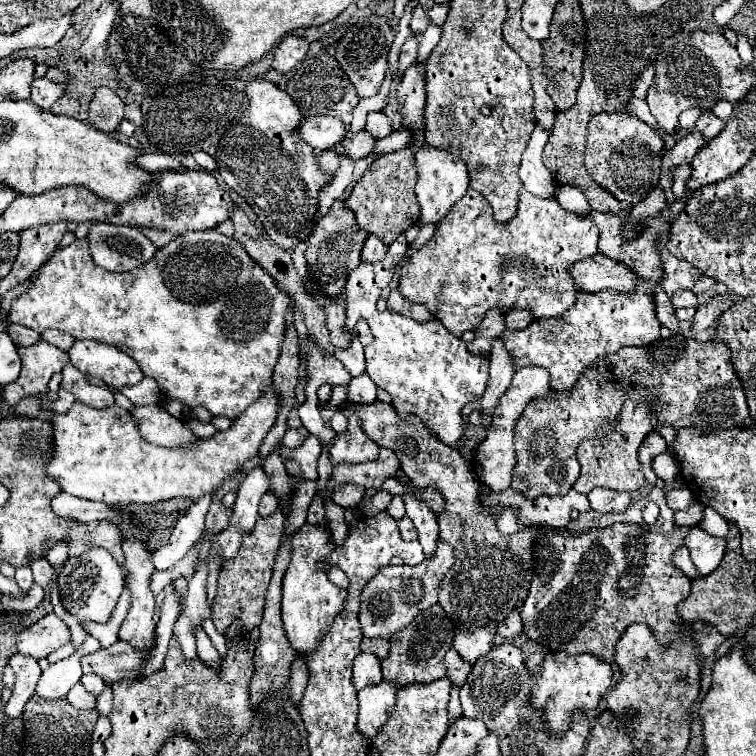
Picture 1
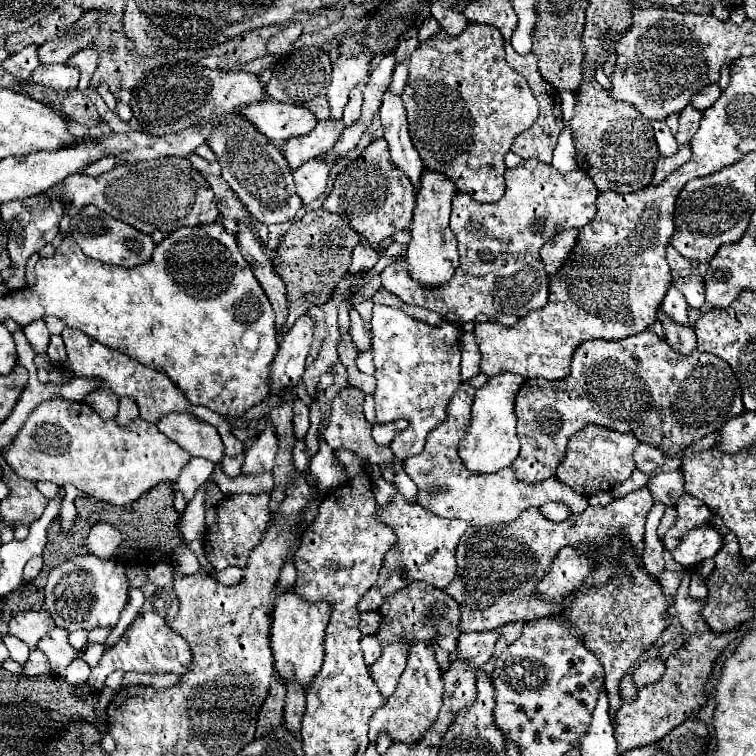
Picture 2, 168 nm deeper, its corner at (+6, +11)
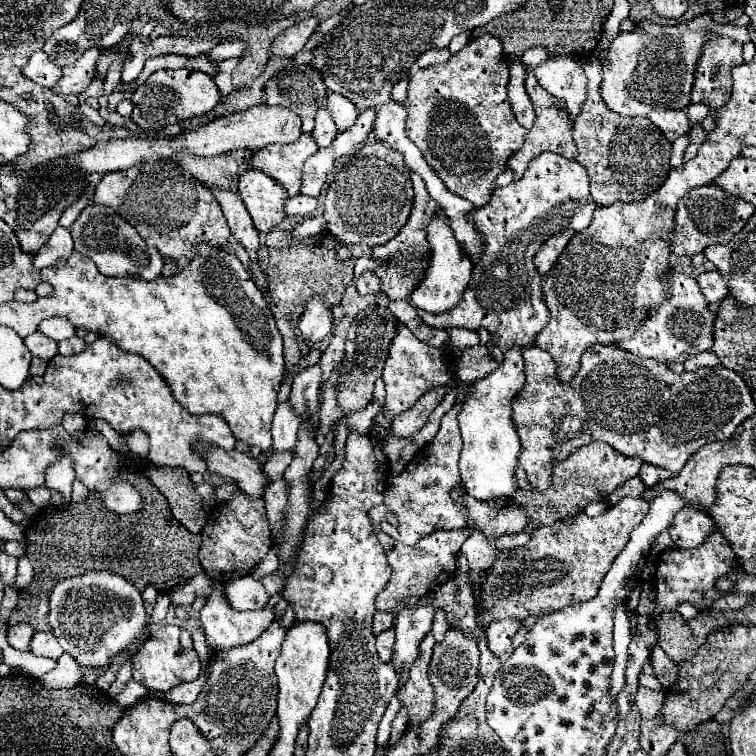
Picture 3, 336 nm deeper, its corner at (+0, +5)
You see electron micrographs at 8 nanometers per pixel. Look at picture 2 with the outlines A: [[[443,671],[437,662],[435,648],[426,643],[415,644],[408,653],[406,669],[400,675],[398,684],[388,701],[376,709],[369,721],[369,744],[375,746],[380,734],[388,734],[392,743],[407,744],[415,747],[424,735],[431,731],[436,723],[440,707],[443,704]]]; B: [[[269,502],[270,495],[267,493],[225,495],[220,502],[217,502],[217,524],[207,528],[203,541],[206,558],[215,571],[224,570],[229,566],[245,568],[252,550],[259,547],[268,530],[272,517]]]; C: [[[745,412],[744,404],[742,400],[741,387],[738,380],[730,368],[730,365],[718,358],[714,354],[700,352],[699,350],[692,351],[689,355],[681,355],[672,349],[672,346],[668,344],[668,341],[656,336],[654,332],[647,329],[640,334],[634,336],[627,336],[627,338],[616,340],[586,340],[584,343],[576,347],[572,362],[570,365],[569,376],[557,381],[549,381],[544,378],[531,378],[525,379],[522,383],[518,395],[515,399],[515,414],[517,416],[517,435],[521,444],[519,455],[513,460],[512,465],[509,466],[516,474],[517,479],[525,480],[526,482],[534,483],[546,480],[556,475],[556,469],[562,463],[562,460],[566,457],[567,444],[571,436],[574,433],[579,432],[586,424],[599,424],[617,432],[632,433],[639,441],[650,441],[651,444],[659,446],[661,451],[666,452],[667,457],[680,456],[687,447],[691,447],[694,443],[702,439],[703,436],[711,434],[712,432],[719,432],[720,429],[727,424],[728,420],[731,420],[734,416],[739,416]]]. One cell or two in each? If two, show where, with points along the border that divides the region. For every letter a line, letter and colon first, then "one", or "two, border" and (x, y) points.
A: one
B: one
C: one

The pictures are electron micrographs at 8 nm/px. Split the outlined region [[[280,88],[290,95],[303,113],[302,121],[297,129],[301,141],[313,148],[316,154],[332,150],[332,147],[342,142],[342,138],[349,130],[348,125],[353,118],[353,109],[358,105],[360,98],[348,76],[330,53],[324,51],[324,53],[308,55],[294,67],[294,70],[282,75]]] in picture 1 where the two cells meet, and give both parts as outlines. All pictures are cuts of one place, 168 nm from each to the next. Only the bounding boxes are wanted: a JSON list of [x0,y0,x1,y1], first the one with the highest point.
[[280,51,360,126],[297,116,348,154]]

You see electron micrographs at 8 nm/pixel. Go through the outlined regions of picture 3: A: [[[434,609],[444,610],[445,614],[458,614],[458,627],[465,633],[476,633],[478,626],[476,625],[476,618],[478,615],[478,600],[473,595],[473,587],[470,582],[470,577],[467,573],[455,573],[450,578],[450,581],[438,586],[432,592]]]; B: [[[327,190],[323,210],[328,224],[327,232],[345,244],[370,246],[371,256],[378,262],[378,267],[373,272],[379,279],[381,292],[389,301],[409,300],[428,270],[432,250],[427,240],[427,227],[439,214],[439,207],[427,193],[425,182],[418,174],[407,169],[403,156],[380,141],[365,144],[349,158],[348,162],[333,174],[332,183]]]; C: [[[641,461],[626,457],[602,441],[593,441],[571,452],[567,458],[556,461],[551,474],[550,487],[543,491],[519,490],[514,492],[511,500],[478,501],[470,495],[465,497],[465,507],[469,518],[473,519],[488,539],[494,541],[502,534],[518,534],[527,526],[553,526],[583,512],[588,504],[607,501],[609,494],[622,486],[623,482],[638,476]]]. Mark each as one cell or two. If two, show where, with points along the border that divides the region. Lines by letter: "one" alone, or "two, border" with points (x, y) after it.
A: one
B: two, border (411, 173), (410, 180), (414, 195), (405, 224), (387, 241), (371, 247)
C: two, border (510, 500), (525, 514), (527, 525)

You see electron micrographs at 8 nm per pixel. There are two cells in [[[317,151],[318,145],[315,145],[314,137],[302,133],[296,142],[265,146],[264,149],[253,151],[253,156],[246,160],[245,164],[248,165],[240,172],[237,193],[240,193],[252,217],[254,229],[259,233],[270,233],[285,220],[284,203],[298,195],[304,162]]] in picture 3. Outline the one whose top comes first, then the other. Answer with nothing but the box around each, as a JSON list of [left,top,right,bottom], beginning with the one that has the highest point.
[[245,133,317,199],[237,170,287,233]]

